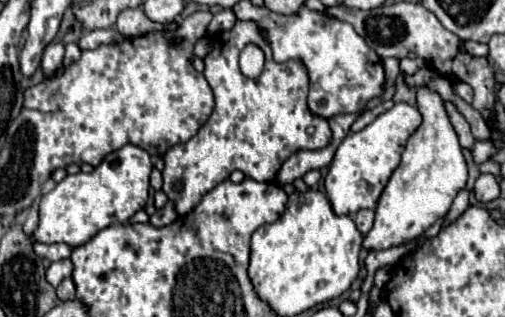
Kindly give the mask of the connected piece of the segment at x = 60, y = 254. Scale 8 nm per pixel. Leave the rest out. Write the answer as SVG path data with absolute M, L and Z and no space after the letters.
M34 241L34 251L36 251L40 257L46 257L48 261L60 261L60 259L66 259L66 257L70 257L70 253L72 253L72 247L68 247L68 245L64 245L64 243L44 245L44 243L38 243L38 241Z

